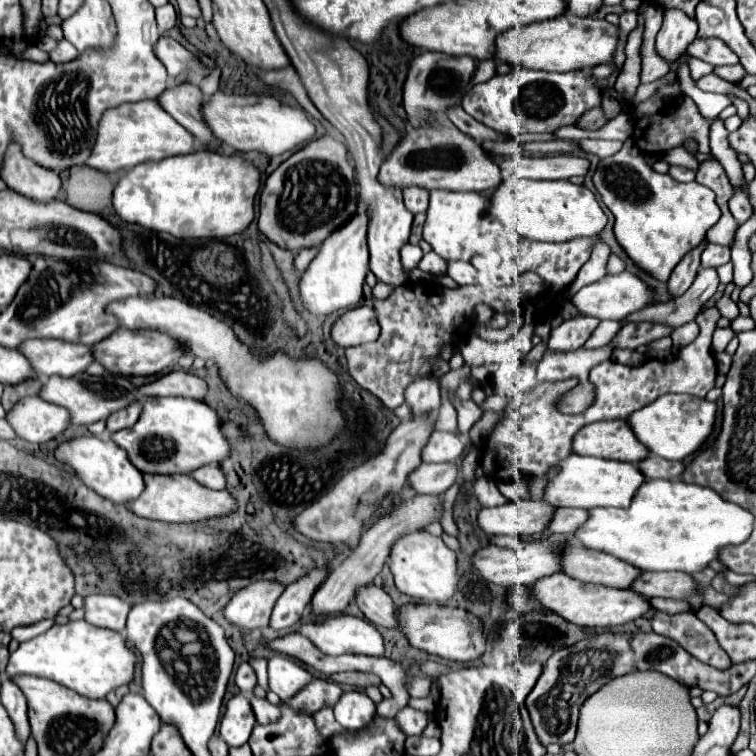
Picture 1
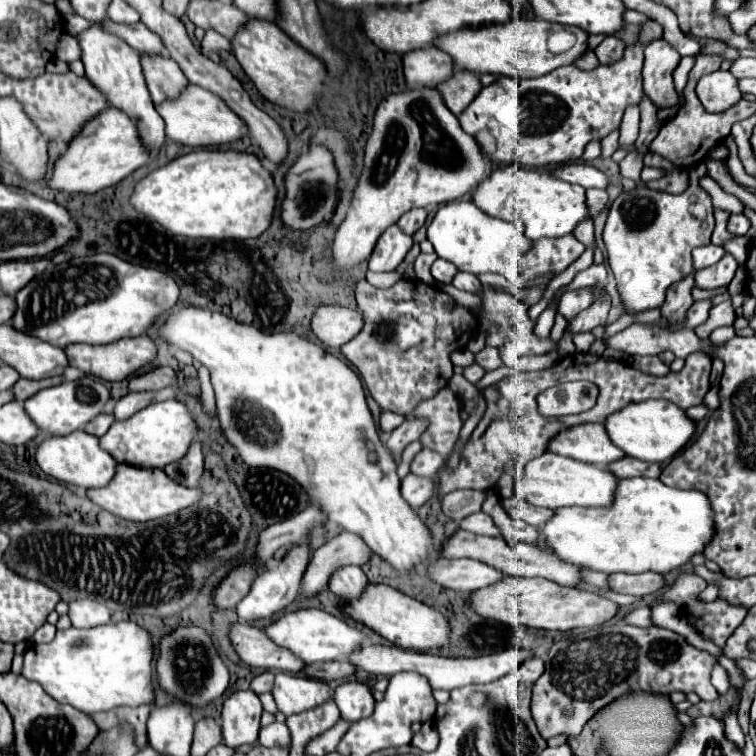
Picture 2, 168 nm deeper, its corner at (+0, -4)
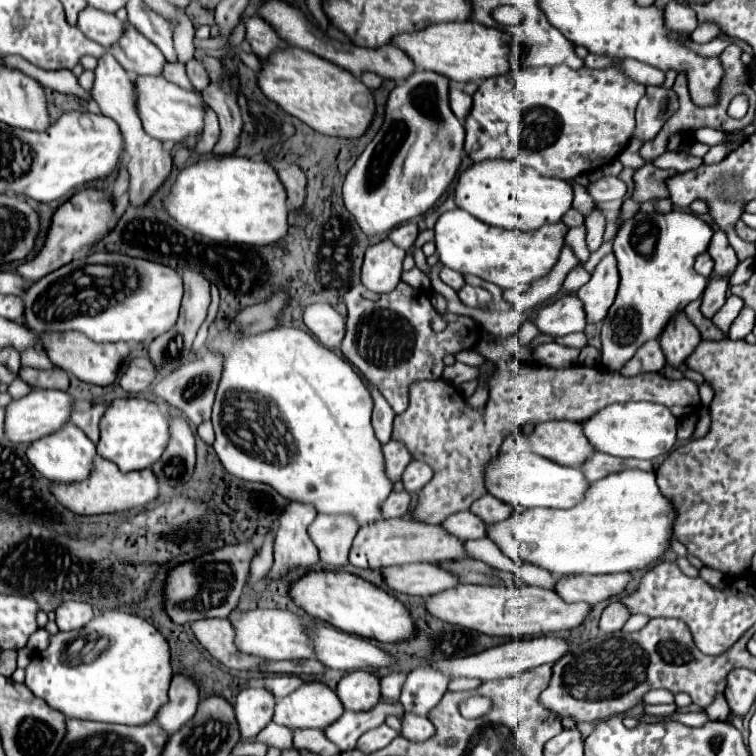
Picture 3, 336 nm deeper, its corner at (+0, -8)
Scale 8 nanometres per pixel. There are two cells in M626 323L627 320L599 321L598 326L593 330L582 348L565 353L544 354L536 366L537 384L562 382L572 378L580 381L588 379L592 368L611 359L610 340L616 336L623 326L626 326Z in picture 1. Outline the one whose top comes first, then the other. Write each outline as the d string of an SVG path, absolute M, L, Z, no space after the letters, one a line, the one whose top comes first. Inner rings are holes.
M603 320L599 321L598 326L596 326L591 336L586 340L582 348L586 349L598 349L602 346L610 345L610 340L626 326L627 320L624 321L612 321L612 320Z
M611 345L598 349L578 348L575 351L542 356L536 366L537 384L542 382L562 382L572 378L588 379L592 368L611 359Z

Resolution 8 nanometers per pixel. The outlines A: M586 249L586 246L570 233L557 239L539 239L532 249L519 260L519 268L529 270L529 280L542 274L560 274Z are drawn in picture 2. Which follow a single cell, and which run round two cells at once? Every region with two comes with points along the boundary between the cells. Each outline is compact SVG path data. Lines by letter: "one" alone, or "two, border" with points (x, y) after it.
A: one

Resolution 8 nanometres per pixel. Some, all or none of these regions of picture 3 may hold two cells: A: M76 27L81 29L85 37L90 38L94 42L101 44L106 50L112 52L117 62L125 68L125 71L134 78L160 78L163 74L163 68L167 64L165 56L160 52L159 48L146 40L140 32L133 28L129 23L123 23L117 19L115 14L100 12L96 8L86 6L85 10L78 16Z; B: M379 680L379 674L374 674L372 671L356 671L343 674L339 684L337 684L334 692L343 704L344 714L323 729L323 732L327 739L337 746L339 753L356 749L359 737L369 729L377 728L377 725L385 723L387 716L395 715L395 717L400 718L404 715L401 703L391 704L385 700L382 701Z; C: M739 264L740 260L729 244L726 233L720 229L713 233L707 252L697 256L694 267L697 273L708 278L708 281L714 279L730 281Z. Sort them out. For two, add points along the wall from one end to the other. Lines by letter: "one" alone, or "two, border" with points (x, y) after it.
A: two, border (126, 23), (124, 34), (108, 49)
B: two, border (381, 701), (366, 711), (344, 711)
C: two, border (708, 251), (714, 262), (708, 277)

